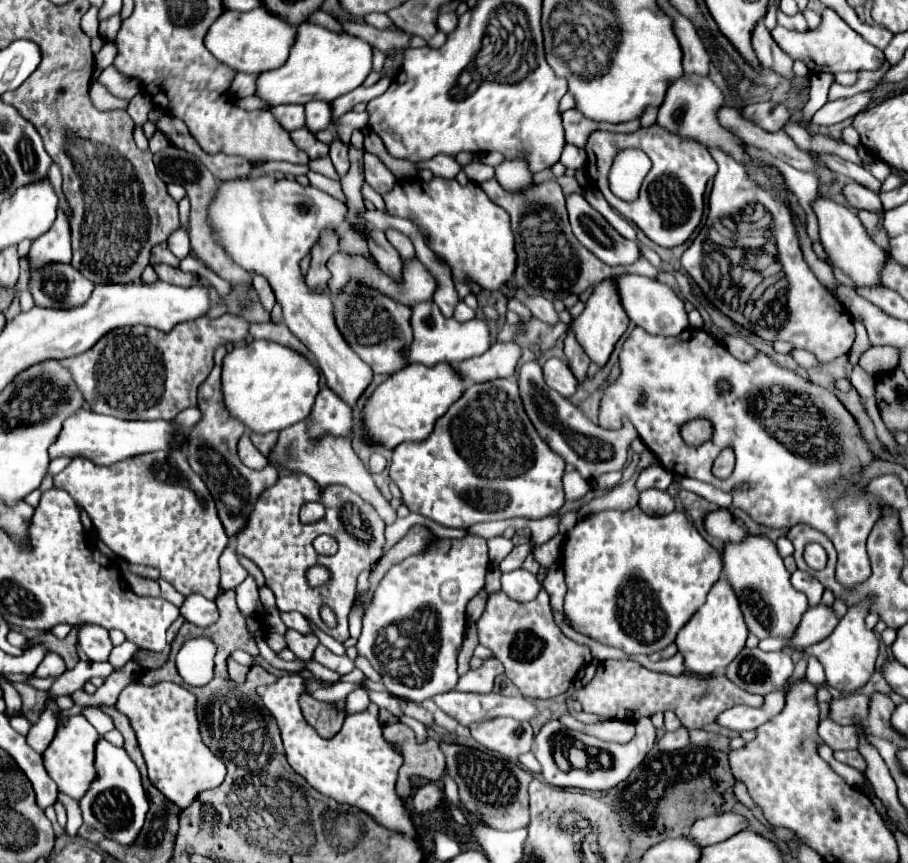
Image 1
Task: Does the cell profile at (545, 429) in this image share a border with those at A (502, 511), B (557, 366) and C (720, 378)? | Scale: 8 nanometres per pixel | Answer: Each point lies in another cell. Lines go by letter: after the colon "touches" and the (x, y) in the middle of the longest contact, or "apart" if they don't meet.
A: touches (535, 428)
B: touches (548, 385)
C: touches (622, 425)

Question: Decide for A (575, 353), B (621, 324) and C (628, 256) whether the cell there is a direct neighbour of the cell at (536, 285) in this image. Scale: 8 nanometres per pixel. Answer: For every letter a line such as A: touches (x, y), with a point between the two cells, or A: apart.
A: apart
B: touches (603, 279)
C: touches (586, 247)

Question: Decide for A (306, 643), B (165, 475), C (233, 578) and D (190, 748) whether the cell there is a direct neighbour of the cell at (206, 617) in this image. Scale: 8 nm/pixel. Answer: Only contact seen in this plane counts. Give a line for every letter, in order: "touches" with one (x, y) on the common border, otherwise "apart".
A: apart
B: touches (201, 596)
C: apart
D: apart

